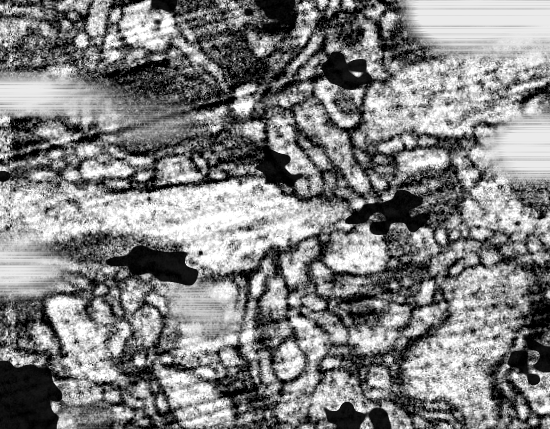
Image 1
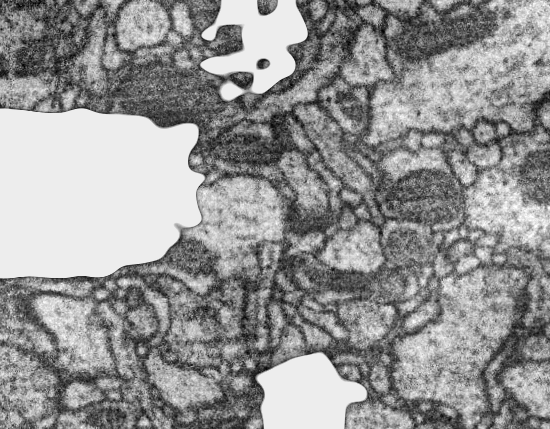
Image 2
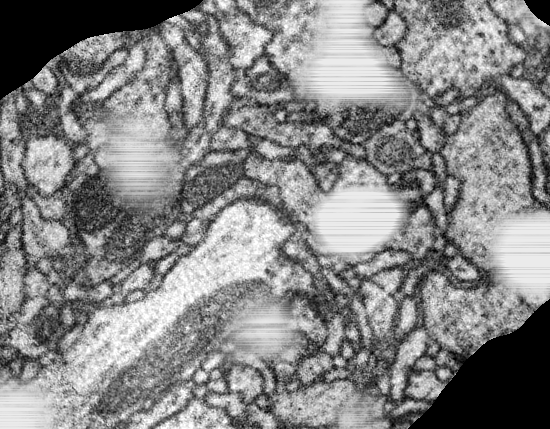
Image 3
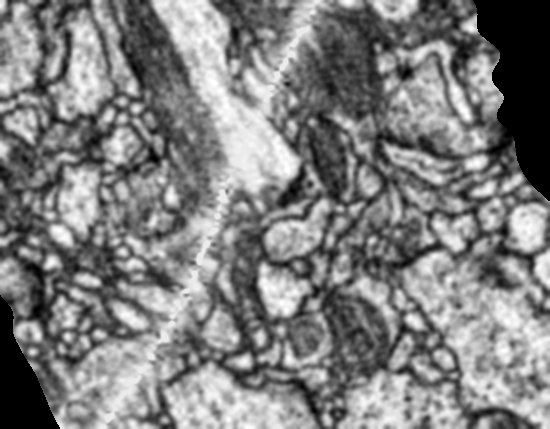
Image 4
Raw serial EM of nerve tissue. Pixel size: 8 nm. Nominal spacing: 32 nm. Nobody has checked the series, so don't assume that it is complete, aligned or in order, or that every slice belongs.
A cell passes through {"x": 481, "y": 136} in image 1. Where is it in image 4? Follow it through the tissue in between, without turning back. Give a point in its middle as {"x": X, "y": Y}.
{"x": 444, "y": 359}

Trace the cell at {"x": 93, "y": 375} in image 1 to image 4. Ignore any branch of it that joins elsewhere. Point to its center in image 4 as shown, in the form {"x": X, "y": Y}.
{"x": 85, "y": 85}

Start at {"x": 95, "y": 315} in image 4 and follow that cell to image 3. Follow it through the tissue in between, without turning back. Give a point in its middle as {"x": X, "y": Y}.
{"x": 409, "y": 352}

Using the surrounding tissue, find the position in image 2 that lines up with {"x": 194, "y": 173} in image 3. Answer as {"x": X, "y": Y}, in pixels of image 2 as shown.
{"x": 242, "y": 130}

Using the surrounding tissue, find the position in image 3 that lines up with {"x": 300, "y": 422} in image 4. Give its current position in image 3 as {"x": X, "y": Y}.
{"x": 476, "y": 132}

